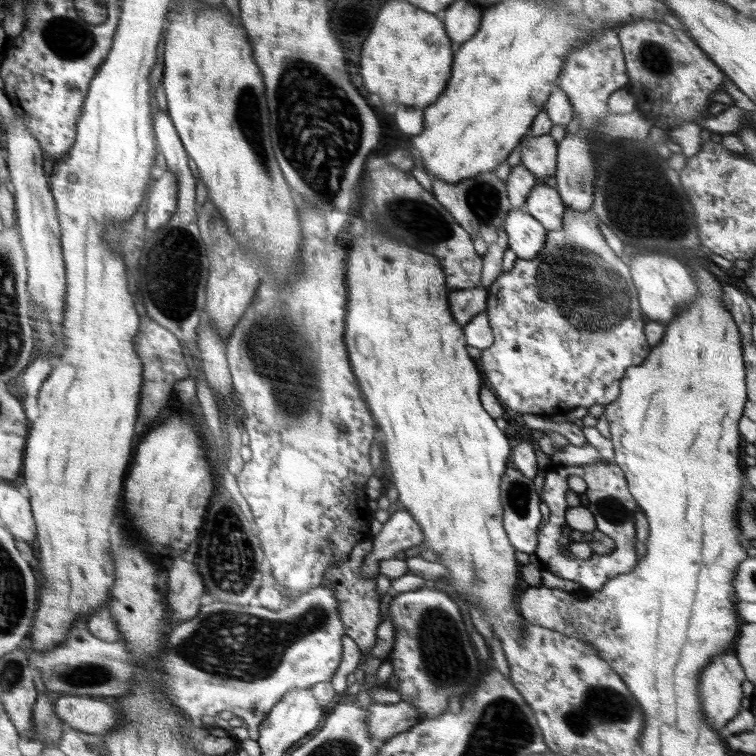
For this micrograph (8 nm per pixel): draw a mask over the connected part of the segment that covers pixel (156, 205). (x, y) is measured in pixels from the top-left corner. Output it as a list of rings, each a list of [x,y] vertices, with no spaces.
[[[169,168],[155,179],[148,193],[148,208],[145,213],[145,228],[156,232],[164,226],[177,207],[177,178]]]

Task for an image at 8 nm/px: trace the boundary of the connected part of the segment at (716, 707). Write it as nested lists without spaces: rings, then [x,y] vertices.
[[[733,649],[713,656],[706,668],[701,672],[698,692],[702,706],[704,706],[705,720],[714,730],[720,730],[732,720],[742,709],[743,696],[742,682],[745,681],[745,672],[737,659]]]

